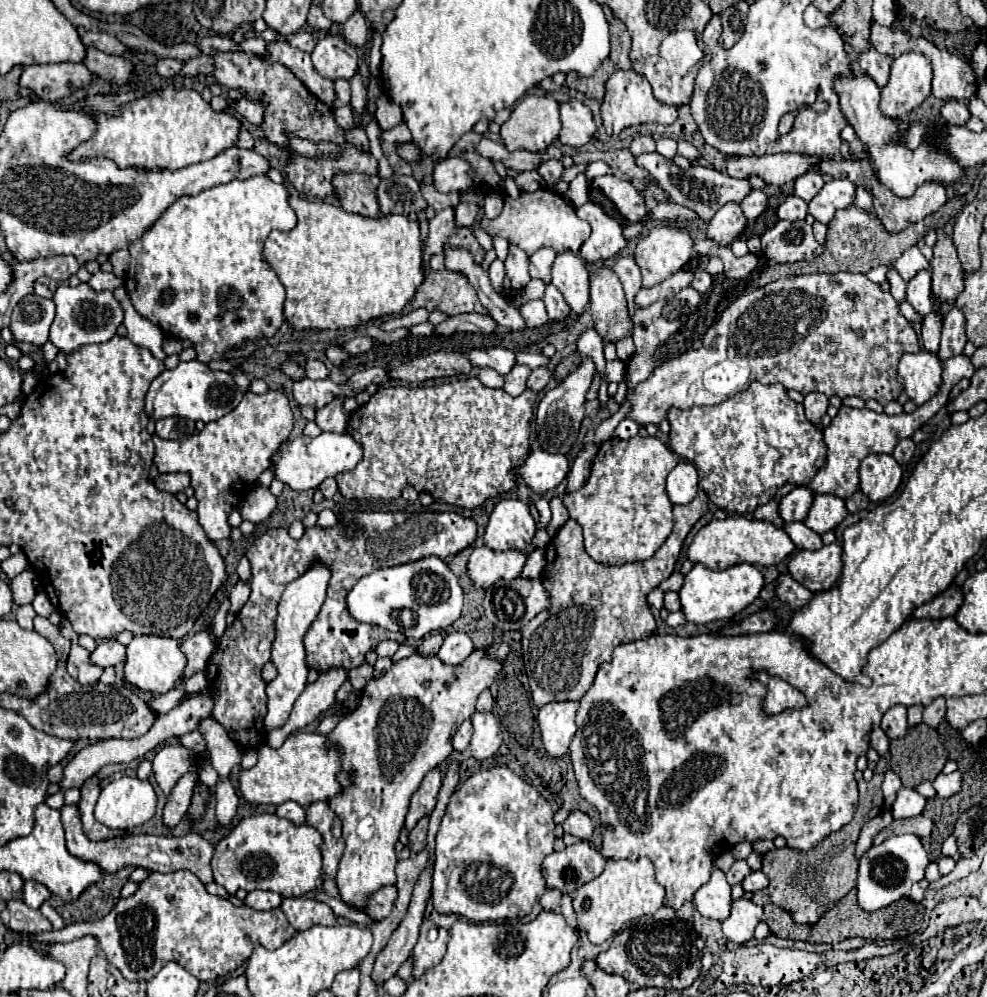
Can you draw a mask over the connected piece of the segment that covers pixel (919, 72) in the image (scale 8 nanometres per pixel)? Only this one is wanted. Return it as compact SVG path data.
M908 52L892 62L886 88L882 88L880 110L886 118L904 118L930 96L932 66L926 56Z

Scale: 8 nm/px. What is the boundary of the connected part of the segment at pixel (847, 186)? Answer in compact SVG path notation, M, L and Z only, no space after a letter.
M848 178L826 182L818 196L808 202L808 214L814 216L814 220L818 222L828 224L838 208L846 208L854 202L854 190L856 186Z

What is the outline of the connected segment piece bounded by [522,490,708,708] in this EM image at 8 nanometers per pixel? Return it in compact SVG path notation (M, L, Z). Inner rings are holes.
M700 490L690 504L674 506L672 534L652 558L622 566L592 560L584 548L582 528L576 520L570 518L558 530L546 548L548 566L542 578L550 608L522 628L524 666L530 680L532 702L538 708L546 702L580 700L596 676L596 666L610 662L618 644L636 642L654 634L656 620L646 604L646 594L674 572L684 538L706 512L708 496Z

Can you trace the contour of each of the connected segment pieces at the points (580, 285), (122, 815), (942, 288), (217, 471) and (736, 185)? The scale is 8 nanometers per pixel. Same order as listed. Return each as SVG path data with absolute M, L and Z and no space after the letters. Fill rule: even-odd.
M564 250L552 264L552 284L564 294L572 312L582 314L588 306L588 264L574 252Z
M124 776L102 788L94 816L112 830L132 830L154 816L156 794L150 782Z
M938 230L932 266L932 294L938 302L954 302L964 288L964 270L952 238Z
M272 390L262 396L246 392L236 410L220 420L208 422L202 432L186 440L162 440L154 436L154 464L158 472L182 472L190 476L198 500L196 512L200 526L212 542L226 540L232 530L228 524L230 512L236 510L242 496L256 486L260 474L270 468L274 452L288 440L292 426L292 410L284 394Z
M656 152L634 156L634 162L640 168L648 170L650 176L654 176L658 180L658 184L662 184L662 188L666 188L666 194L670 196L670 202L694 210L704 220L710 220L716 214L716 210L722 208L730 200L742 202L742 198L750 192L750 184L746 180L736 180L736 178L730 178L728 174L722 174L714 168L704 168L704 166L698 166L698 164L692 164L690 168L684 170L684 168L678 168L670 158L664 158Z

